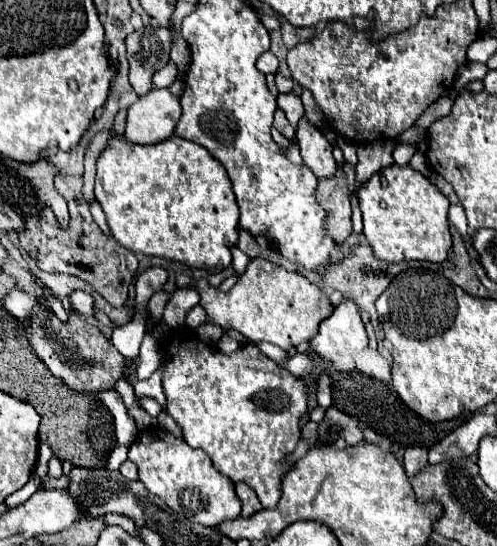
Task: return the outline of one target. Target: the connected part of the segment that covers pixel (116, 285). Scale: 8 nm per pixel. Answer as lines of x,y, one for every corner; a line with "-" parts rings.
56,175
56,189
60,191
60,195
64,195
64,199
68,201
70,207
70,227
62,229
56,223
56,217
52,215
52,211
44,209
40,213
40,217
24,217
26,219
26,231
18,233
20,235
20,247
26,249
38,263
40,269
44,271
60,271
60,273
68,273
68,275
76,275
88,283
92,283
92,287
96,287
96,291
102,293
102,297
116,309
122,309
126,299
128,299
128,287
132,283
132,277
138,269
138,259
132,251
128,251
126,247
122,247
116,239
110,239
106,235
102,235
102,231
98,229
98,225
94,223
92,215
90,215
90,207
82,197
82,179
80,177
70,177
70,175

